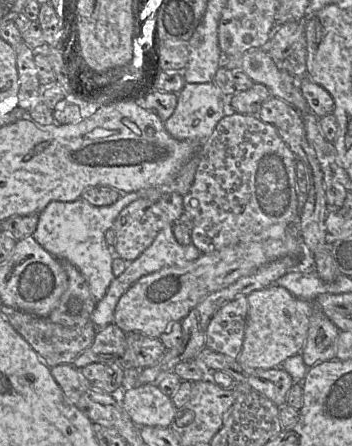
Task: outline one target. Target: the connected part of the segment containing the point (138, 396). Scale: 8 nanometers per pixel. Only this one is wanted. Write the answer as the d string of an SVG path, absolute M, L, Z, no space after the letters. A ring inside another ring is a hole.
M154 383L126 389L121 406L138 427L169 427L177 411L171 397L162 393Z

